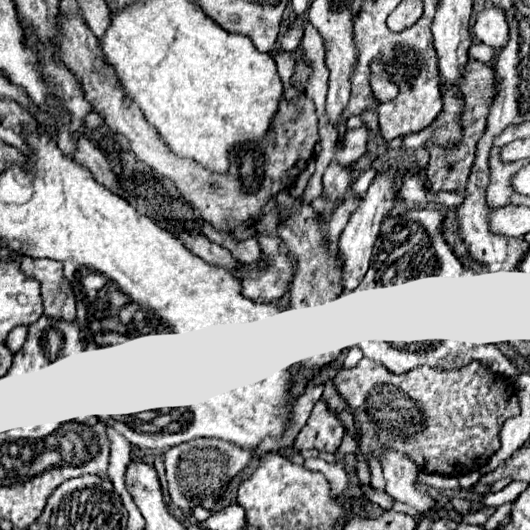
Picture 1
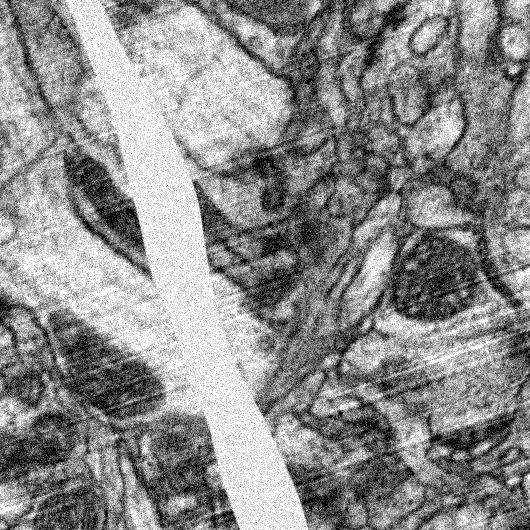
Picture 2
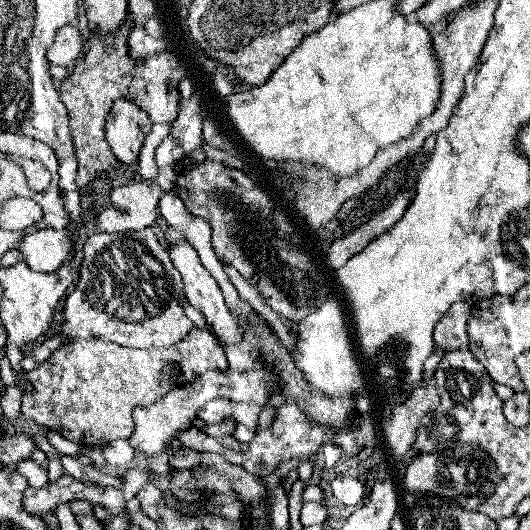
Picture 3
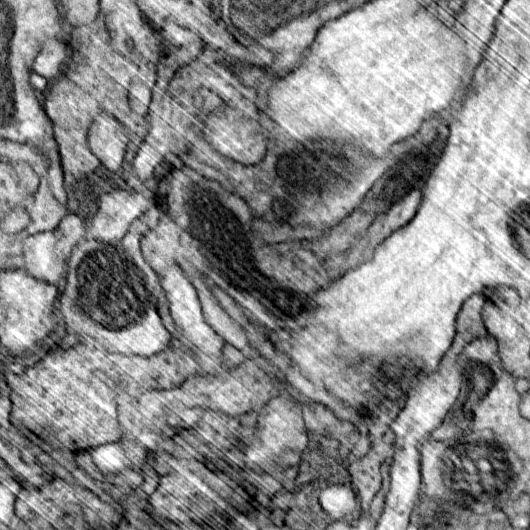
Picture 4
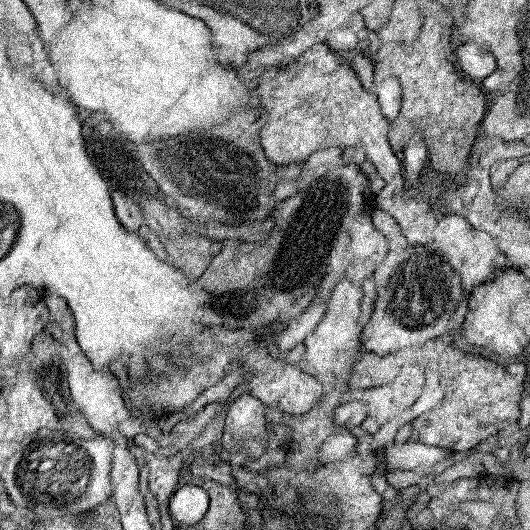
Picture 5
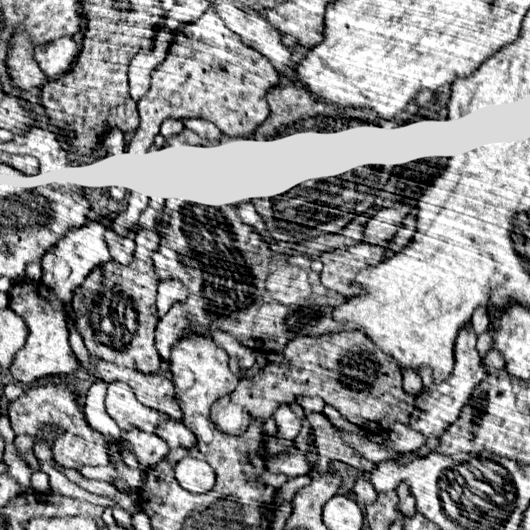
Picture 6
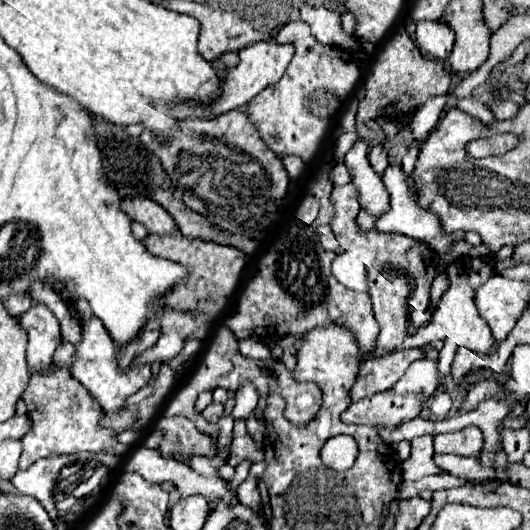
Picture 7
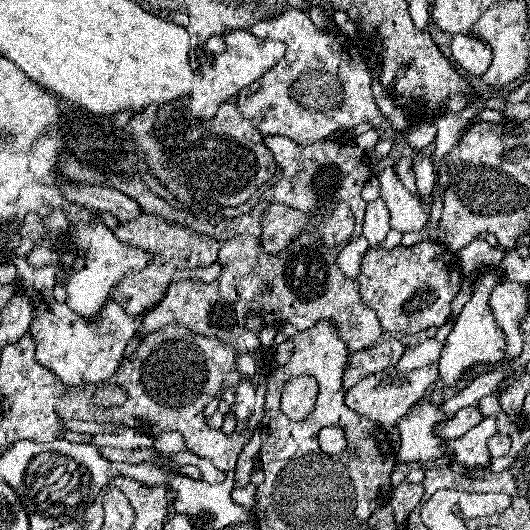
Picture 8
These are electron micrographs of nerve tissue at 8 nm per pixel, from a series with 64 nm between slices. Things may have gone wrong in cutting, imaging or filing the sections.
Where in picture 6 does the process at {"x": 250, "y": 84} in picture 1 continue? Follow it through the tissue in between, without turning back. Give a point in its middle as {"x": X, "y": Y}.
{"x": 415, "y": 28}

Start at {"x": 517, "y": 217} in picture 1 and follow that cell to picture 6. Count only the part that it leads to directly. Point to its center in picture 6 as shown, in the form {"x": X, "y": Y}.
{"x": 67, "y": 262}

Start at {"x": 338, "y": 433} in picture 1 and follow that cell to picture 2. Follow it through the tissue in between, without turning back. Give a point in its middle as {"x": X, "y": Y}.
{"x": 348, "y": 408}

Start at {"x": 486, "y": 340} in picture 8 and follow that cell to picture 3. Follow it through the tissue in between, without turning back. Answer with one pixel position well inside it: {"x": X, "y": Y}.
{"x": 27, "y": 308}

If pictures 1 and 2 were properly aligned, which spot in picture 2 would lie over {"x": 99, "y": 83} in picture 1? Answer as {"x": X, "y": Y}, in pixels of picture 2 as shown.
{"x": 87, "y": 121}

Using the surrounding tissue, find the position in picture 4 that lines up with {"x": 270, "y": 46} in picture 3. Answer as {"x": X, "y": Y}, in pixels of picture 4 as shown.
{"x": 289, "y": 38}

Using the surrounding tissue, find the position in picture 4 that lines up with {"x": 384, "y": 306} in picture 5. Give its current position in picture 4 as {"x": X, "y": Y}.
{"x": 145, "y": 306}

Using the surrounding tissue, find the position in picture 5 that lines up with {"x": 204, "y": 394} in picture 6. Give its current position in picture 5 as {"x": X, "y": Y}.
{"x": 327, "y": 371}

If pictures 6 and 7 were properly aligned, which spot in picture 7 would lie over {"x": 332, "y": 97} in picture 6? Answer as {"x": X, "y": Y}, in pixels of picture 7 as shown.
{"x": 197, "y": 114}

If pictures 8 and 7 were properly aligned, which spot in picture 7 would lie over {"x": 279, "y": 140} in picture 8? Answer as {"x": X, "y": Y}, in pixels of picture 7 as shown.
{"x": 290, "y": 157}

